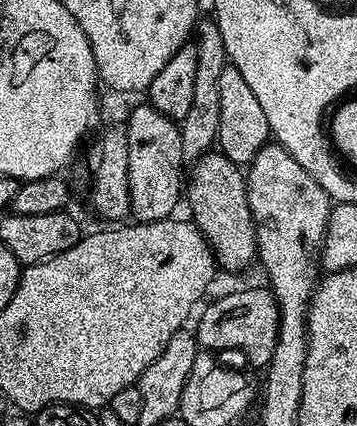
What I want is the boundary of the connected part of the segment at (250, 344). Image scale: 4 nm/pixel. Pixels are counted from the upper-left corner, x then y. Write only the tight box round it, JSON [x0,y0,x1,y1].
[197,286,279,368]

